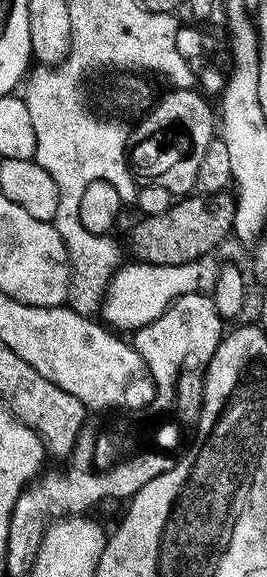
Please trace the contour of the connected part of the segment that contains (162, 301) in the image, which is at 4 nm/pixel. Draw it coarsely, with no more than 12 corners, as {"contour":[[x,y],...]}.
{"contour":[[198,262],[114,276],[101,310],[123,333],[153,325],[200,290]]}

